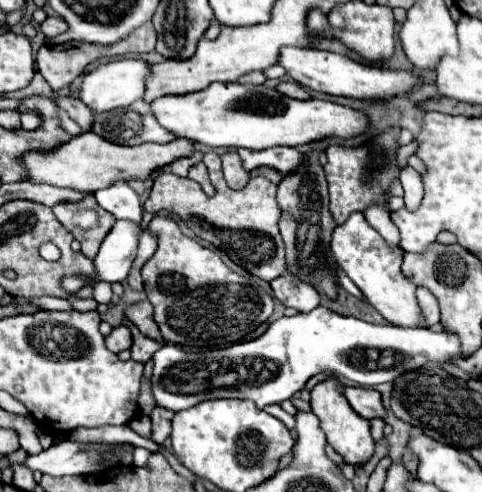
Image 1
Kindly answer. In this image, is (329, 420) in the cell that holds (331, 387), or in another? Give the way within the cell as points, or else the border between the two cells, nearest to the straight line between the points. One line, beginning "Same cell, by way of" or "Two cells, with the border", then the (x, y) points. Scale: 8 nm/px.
Same cell, by way of (329, 404)

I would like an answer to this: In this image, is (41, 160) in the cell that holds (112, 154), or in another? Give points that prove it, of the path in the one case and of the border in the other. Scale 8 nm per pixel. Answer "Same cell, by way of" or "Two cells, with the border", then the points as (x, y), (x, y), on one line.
Same cell, by way of (82, 161)

